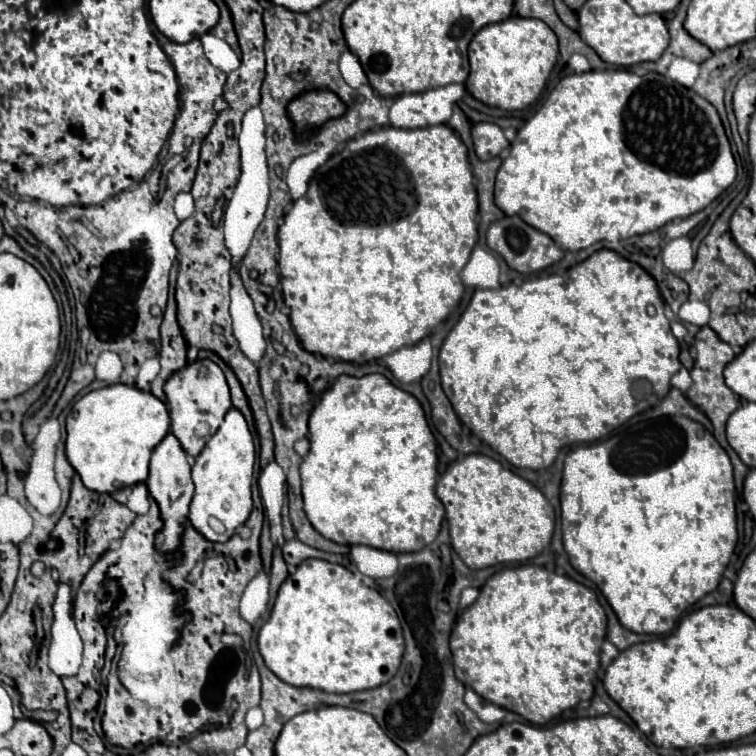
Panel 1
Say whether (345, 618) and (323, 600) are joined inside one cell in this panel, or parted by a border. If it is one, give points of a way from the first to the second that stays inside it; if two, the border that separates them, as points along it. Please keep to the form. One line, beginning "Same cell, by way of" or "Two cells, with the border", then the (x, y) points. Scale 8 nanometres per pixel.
Same cell, by way of (340, 610)

